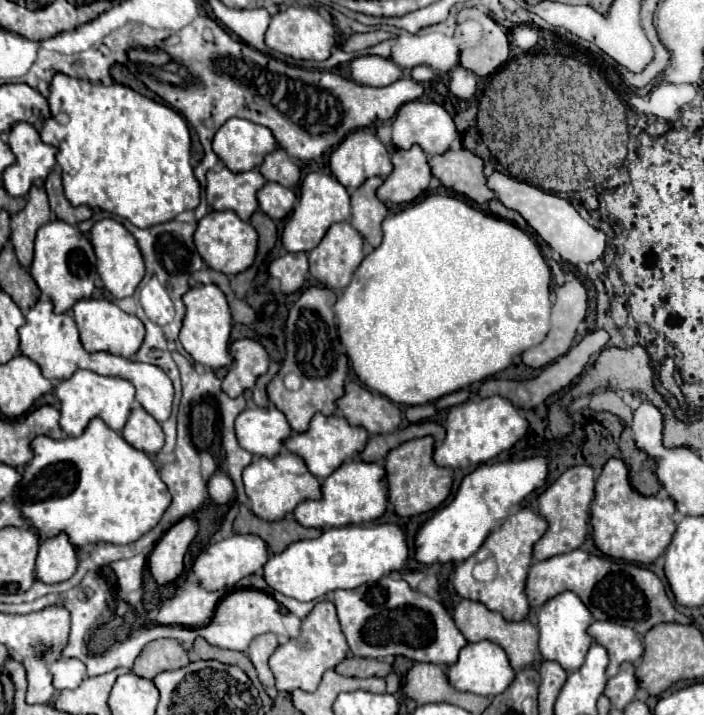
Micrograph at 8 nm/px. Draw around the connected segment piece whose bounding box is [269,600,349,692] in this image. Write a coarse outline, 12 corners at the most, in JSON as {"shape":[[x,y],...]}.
{"shape":[[317,602],[299,638],[269,658],[279,692],[315,692],[347,656],[335,604]]}

